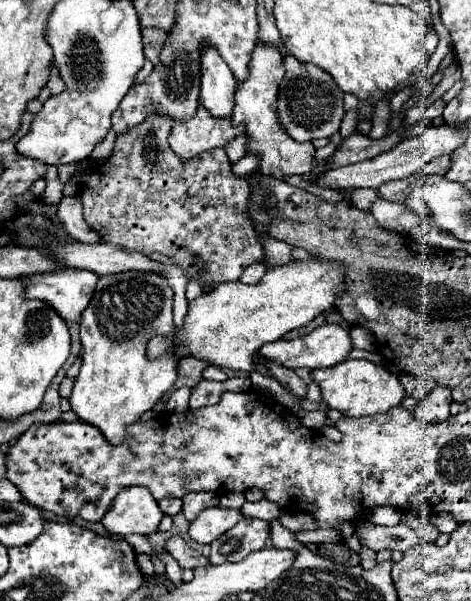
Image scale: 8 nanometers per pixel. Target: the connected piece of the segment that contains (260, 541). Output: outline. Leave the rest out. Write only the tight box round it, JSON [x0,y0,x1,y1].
[209,518,271,564]

